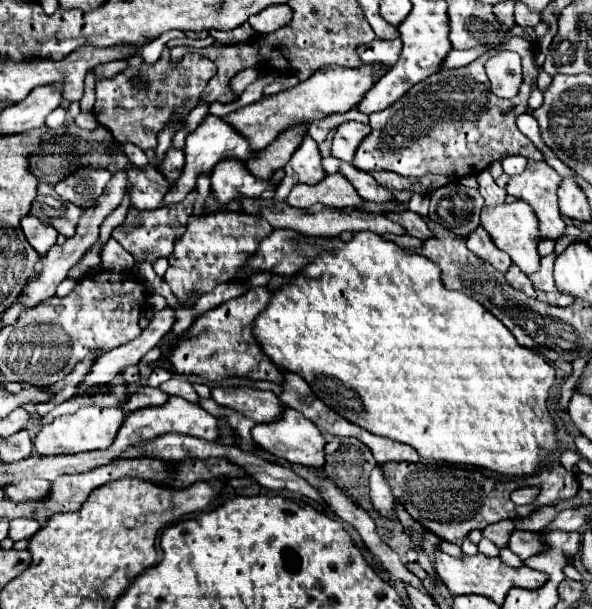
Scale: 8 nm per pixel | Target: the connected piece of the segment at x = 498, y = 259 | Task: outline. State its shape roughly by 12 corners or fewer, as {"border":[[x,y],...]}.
{"border":[[484,227],[468,235],[468,249],[506,273],[512,259],[492,243]]}

